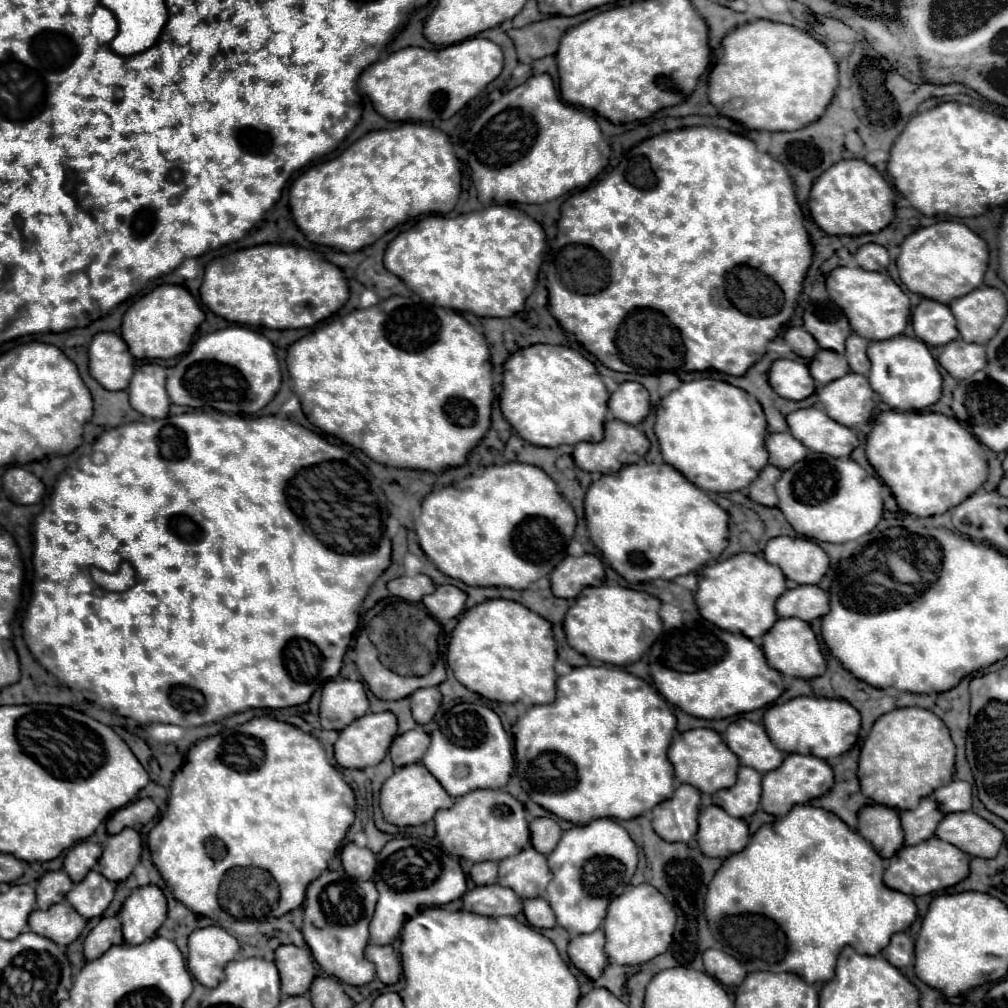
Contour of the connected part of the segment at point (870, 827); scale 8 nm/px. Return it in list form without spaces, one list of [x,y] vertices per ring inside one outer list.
[[[866,805],[860,809],[858,833],[862,833],[884,859],[892,857],[904,845],[898,811],[884,805]]]

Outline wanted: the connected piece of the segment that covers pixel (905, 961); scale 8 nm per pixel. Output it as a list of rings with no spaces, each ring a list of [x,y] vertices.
[[[896,933],[890,945],[882,951],[882,957],[894,967],[902,969],[914,961],[914,941],[906,933]]]

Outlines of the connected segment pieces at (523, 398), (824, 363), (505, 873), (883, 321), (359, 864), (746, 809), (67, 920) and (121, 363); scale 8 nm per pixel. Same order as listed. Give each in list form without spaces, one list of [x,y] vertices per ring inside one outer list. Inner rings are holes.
[[[530,345],[504,363],[500,409],[514,431],[540,447],[602,441],[610,393],[596,367],[578,351],[562,345]]]
[[[820,349],[814,355],[814,359],[810,361],[810,373],[818,385],[826,385],[826,383],[850,373],[850,367],[846,365],[844,355]]]
[[[526,847],[522,853],[502,859],[498,863],[498,883],[514,889],[520,899],[544,897],[546,885],[550,883],[546,855],[538,853],[534,847]]]
[[[836,267],[826,279],[826,291],[846,313],[854,333],[870,341],[882,341],[882,339],[896,337],[904,331],[908,323],[910,299],[892,281],[888,273],[864,271],[860,267]]]
[[[348,843],[342,853],[342,865],[344,865],[344,871],[354,877],[354,879],[362,879],[362,881],[368,881],[372,879],[374,875],[374,869],[376,869],[376,857],[370,849],[360,849],[356,847],[354,843]]]
[[[750,767],[738,769],[738,779],[730,789],[722,789],[712,795],[712,801],[726,809],[732,817],[748,817],[760,805],[760,781],[762,773]]]
[[[62,901],[46,911],[32,911],[28,917],[28,925],[34,933],[50,937],[58,945],[70,945],[80,937],[86,919],[78,915],[68,901]]]
[[[116,333],[94,335],[88,349],[90,375],[110,391],[122,391],[128,387],[134,373],[134,357],[126,349],[126,343]]]

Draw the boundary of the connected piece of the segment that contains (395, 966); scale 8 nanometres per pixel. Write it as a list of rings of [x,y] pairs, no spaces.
[[[368,945],[366,947],[366,959],[376,965],[376,977],[382,983],[392,985],[400,979],[402,965],[400,965],[400,959],[398,959],[398,955],[394,953],[394,949],[390,945],[388,947]]]

